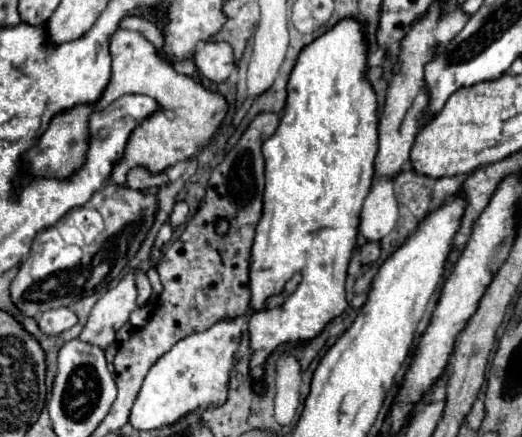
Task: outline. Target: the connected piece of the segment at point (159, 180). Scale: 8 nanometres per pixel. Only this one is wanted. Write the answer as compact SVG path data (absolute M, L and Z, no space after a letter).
M135 167L129 171L127 175L127 187L129 189L139 189L139 191L149 191L149 189L157 189L157 187L163 187L167 185L169 179L165 173L159 173L159 175L151 175L147 169L143 167Z

